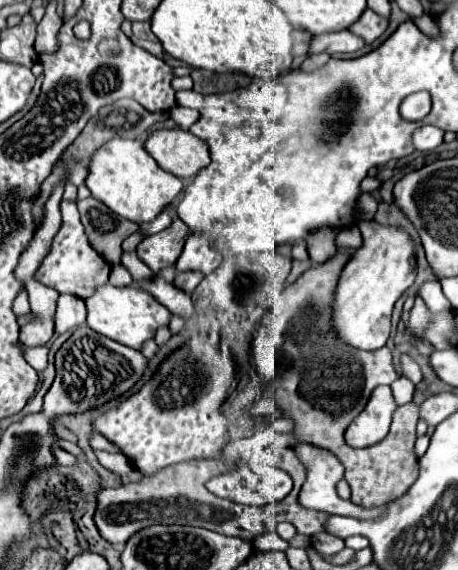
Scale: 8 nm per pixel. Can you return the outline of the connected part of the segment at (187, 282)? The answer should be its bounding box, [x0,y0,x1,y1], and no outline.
[175,271,203,293]

